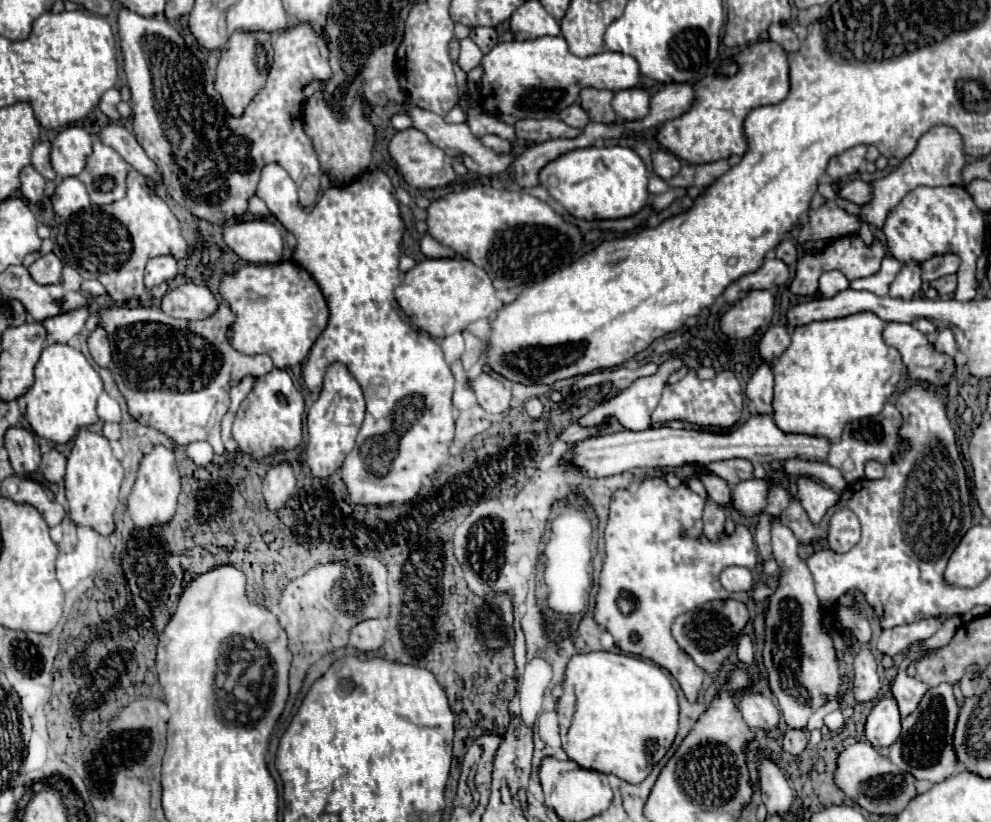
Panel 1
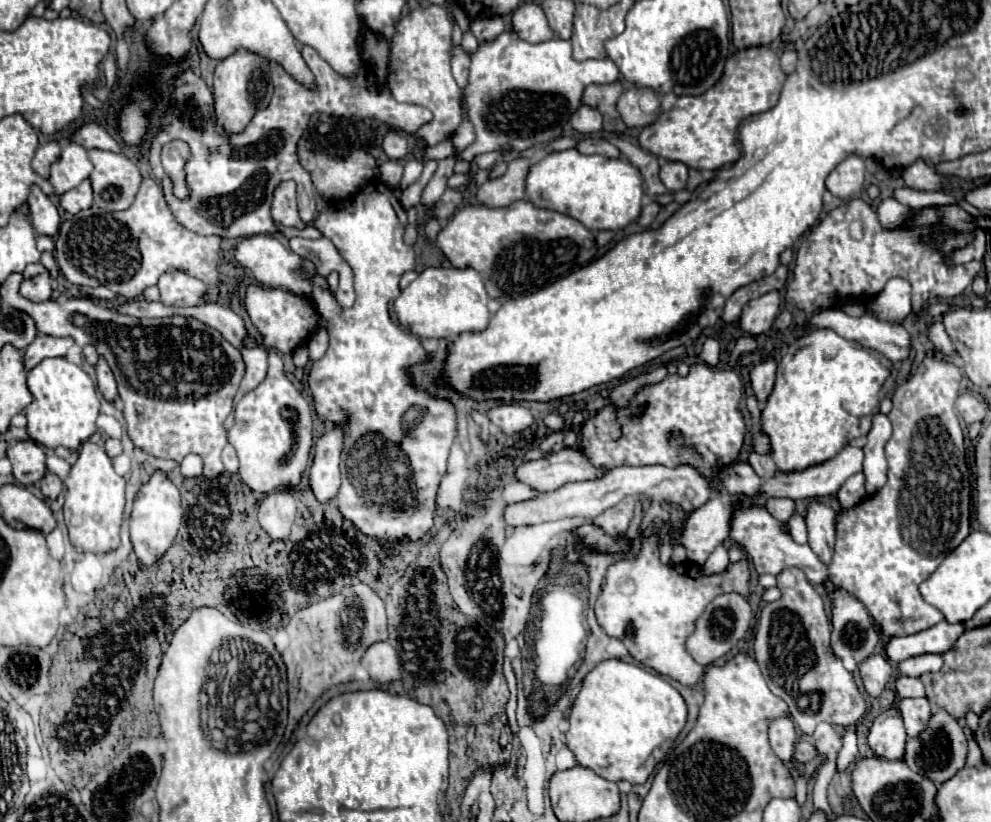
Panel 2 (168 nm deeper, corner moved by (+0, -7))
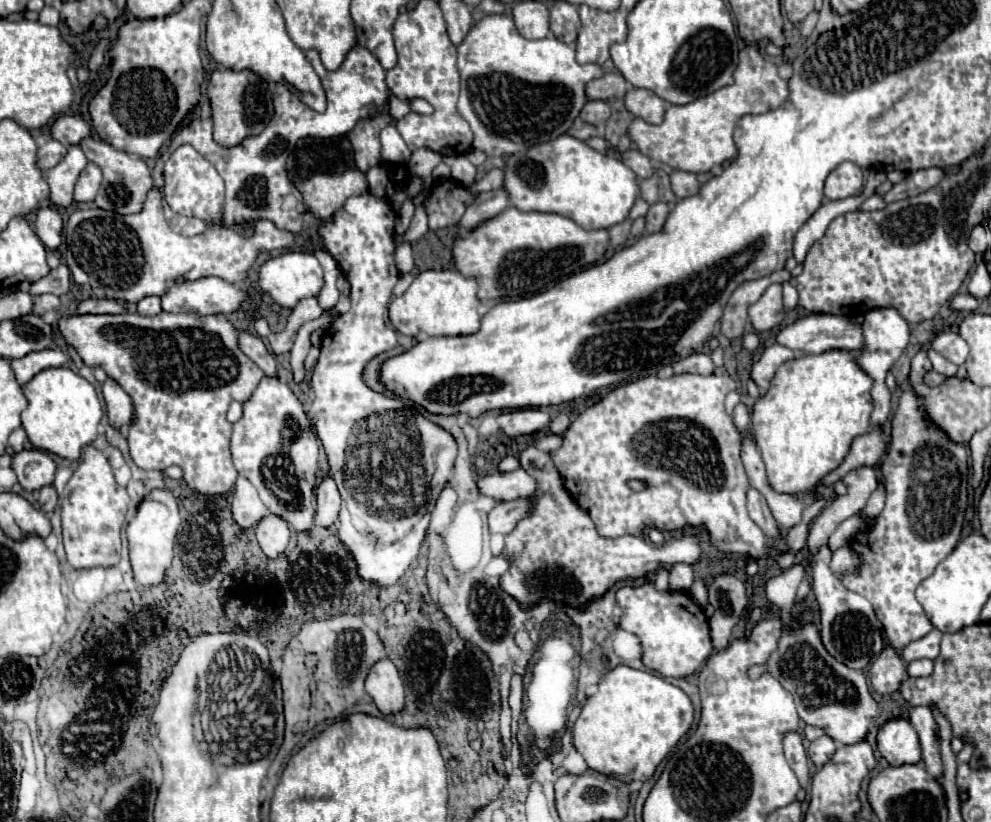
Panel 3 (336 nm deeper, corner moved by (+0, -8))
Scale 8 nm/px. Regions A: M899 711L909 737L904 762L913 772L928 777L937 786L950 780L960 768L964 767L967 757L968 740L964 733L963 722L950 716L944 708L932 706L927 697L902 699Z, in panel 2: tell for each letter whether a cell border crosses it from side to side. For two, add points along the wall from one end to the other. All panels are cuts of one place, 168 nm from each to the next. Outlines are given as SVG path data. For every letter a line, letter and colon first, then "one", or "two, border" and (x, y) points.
A: two, border (932, 706), (927, 726), (918, 735), (909, 738)

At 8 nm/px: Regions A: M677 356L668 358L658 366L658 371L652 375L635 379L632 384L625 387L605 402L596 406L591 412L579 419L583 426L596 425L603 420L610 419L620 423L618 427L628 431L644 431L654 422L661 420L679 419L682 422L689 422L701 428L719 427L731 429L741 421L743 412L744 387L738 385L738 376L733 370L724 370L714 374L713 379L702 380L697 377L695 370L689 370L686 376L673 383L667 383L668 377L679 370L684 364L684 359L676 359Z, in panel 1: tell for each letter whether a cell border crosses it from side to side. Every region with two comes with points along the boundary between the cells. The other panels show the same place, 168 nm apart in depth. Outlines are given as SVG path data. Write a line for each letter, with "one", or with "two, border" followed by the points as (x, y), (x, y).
A: two, border (667, 383), (663, 387), (657, 405), (651, 412), (650, 420), (652, 422)

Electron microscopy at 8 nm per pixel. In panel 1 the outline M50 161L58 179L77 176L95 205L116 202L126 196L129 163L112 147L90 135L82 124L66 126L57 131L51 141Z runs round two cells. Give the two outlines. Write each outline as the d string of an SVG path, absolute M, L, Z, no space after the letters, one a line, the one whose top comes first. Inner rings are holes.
M82 124L57 131L51 141L50 161L58 179L81 173L86 158L92 154L94 139Z
M98 138L94 139L92 154L86 158L85 167L81 169L81 173L77 178L85 186L91 203L95 205L105 205L119 201L126 196L127 173L129 171L129 163L126 163L117 151L104 145L104 142Z

